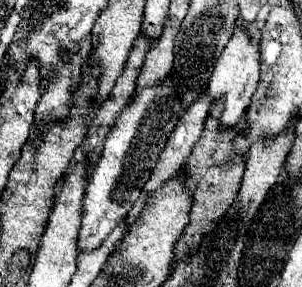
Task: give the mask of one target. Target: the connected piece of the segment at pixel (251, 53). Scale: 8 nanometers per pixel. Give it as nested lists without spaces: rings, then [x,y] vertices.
[[[237,18],[237,30],[231,36],[229,44],[225,46],[219,60],[215,62],[215,70],[211,74],[209,88],[207,88],[207,92],[211,94],[213,100],[219,100],[221,96],[225,98],[225,110],[221,114],[221,126],[229,128],[229,126],[239,124],[239,120],[245,114],[245,108],[249,106],[249,100],[251,100],[251,96],[253,96],[253,92],[257,88],[259,64],[261,64],[261,56],[259,56],[257,36],[251,36],[247,32],[247,26],[241,24],[241,18]]]

